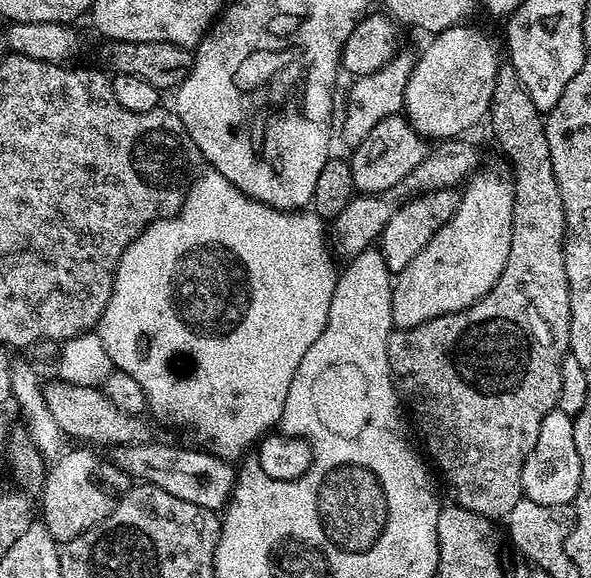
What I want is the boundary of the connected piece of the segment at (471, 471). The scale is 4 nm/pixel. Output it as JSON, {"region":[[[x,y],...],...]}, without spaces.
{"region":[[[501,61],[497,64],[493,100],[489,106],[487,124],[493,130],[497,143],[503,154],[509,158],[513,166],[511,182],[513,185],[513,220],[511,221],[511,249],[507,253],[507,265],[503,265],[503,273],[499,273],[499,281],[479,301],[475,301],[467,309],[456,311],[453,315],[440,315],[431,321],[423,321],[418,327],[402,327],[394,330],[387,341],[387,361],[389,372],[393,378],[393,388],[397,391],[397,398],[403,404],[404,410],[413,414],[413,423],[425,442],[423,451],[431,460],[432,466],[441,470],[441,479],[449,490],[454,504],[471,513],[481,515],[490,521],[504,520],[515,509],[515,505],[523,498],[521,478],[523,465],[527,457],[535,449],[535,441],[539,441],[539,425],[543,417],[551,413],[559,401],[559,385],[561,384],[561,366],[569,350],[569,286],[567,285],[567,269],[565,268],[565,214],[563,213],[563,199],[559,193],[559,185],[555,181],[555,171],[551,169],[551,149],[547,149],[545,136],[545,120],[542,112],[538,111],[531,97],[522,88],[519,77],[515,73],[512,63]]]}

